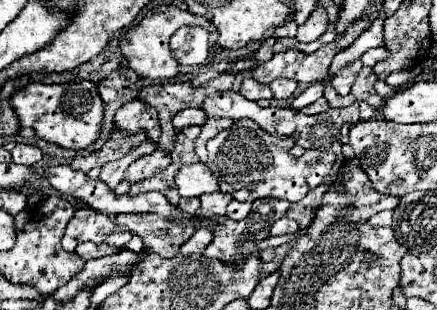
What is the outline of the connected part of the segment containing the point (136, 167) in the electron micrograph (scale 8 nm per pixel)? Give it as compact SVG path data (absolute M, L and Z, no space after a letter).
M154 151L152 155L146 155L146 157L140 157L138 161L134 161L134 163L126 169L124 179L130 181L130 183L148 179L148 177L156 175L158 171L166 169L170 163L172 163L170 155L164 155L164 151Z

